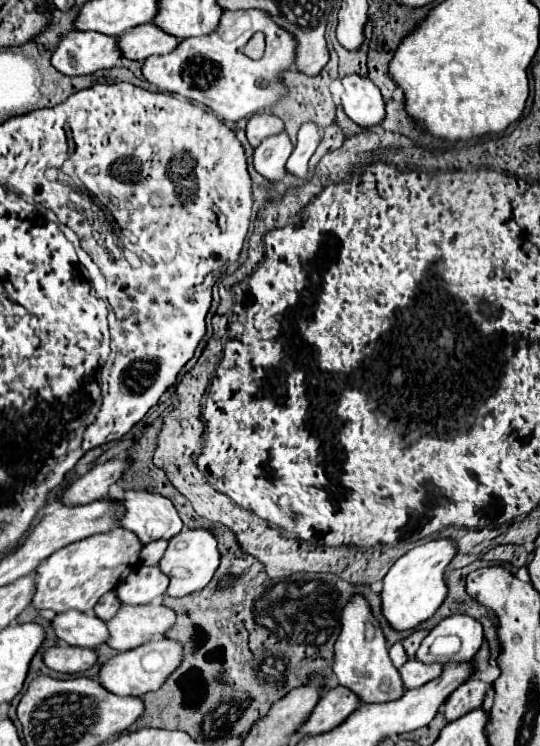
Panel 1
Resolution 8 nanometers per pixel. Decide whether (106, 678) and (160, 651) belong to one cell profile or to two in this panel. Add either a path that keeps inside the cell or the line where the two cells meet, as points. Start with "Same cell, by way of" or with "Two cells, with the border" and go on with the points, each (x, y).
Same cell, by way of (132, 659), (153, 647)

